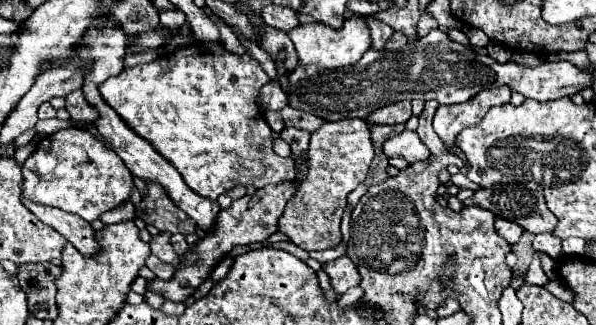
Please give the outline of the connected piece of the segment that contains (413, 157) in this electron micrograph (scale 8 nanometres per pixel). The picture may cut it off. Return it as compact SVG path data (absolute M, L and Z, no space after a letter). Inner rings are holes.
M405 130L405 132L393 136L391 140L385 140L383 152L387 158L399 156L399 158L405 158L409 164L429 158L427 146L419 140L417 132L413 132L413 130Z

